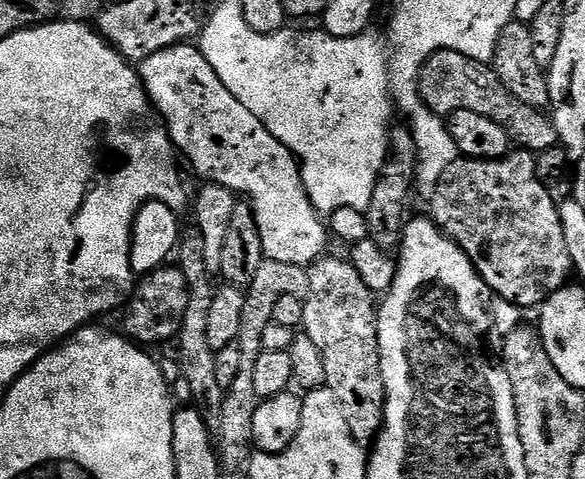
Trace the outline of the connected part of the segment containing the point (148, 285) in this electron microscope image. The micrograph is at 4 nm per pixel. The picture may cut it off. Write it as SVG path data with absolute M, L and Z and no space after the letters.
M177 267L151 269L143 277L146 278L135 284L134 292L125 302L121 332L142 347L158 345L161 341L173 342L182 326L184 307L188 307L188 283Z

